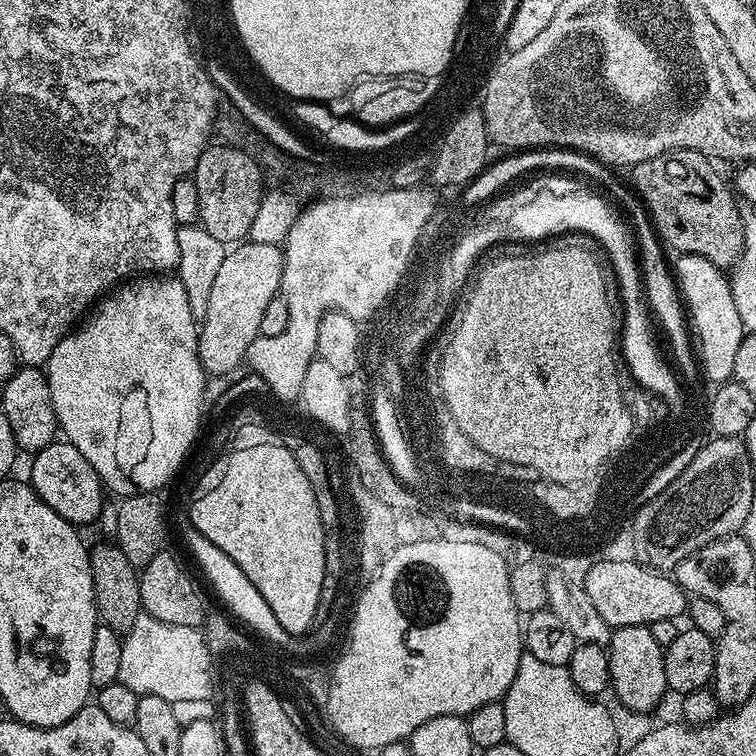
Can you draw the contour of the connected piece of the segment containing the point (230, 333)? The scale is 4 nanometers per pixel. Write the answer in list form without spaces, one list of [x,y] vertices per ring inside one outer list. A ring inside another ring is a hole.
[[[241,242],[231,250],[225,251],[222,267],[214,277],[214,287],[210,289],[210,303],[206,305],[206,314],[198,328],[200,337],[200,365],[205,373],[220,376],[223,372],[232,372],[239,364],[245,363],[248,347],[260,335],[262,313],[272,300],[277,299],[284,269],[284,253],[275,244],[254,244]]]

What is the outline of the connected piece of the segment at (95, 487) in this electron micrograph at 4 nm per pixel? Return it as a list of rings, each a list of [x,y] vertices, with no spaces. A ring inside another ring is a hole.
[[[54,442],[46,446],[40,452],[31,457],[32,477],[30,483],[32,488],[50,510],[54,510],[62,518],[66,518],[72,524],[83,526],[92,524],[100,516],[100,511],[104,508],[104,496],[106,489],[100,483],[98,474],[82,454],[67,442]]]

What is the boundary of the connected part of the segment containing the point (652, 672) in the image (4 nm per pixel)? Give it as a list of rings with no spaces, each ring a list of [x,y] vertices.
[[[647,624],[622,626],[612,629],[612,637],[606,645],[610,662],[610,688],[632,712],[648,712],[668,692],[664,649],[654,639]]]

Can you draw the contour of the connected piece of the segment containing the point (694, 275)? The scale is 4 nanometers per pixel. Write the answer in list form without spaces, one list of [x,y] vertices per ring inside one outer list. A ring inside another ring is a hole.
[[[680,254],[675,259],[674,275],[682,303],[690,320],[700,328],[702,350],[698,356],[702,361],[703,375],[708,375],[712,382],[731,381],[734,357],[738,354],[738,346],[744,341],[746,333],[742,318],[738,318],[738,306],[734,306],[729,277],[725,269],[714,266],[714,262],[701,256]]]

